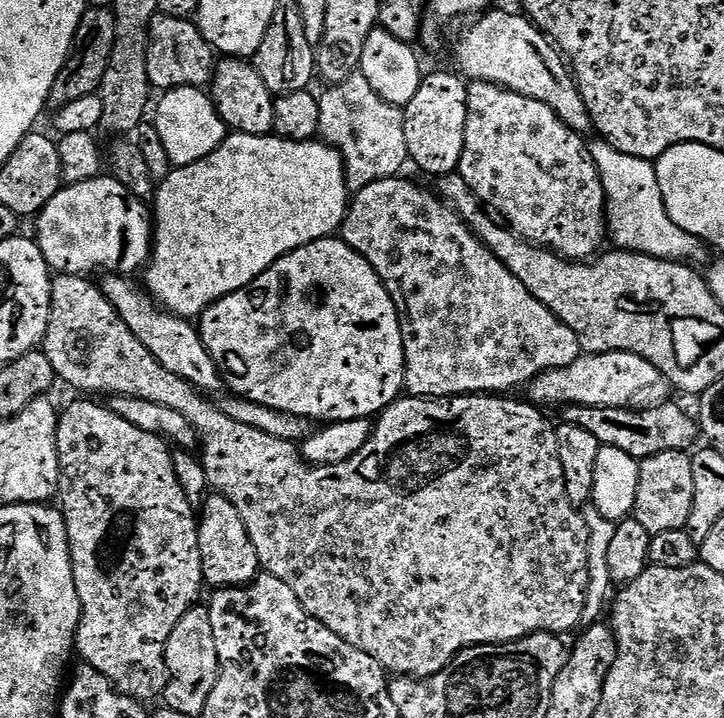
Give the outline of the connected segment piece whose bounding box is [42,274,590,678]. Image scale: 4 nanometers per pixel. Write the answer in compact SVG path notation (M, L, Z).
M60 274L60 275L57 275L57 276L56 276L56 277L55 277L55 279L53 279L53 281L52 281L52 309L51 309L51 310L50 310L50 318L49 318L49 319L48 319L48 329L47 329L47 330L46 330L46 334L45 334L45 335L44 335L44 343L43 343L43 345L42 345L42 351L43 351L43 352L44 352L44 353L45 353L45 354L46 354L46 358L50 358L50 366L54 366L54 370L55 370L55 371L56 371L56 375L57 375L57 377L59 377L59 379L60 379L60 380L61 380L61 381L63 381L63 383L64 383L64 380L65 380L65 382L66 382L66 383L68 383L68 384L69 384L69 386L70 386L70 387L72 387L72 388L76 388L76 389L78 389L78 390L82 390L82 391L84 391L84 392L81 392L81 393L84 393L84 394L93 394L93 395L96 395L96 396L99 396L99 395L98 395L98 394L106 394L106 395L105 395L105 396L109 396L109 397L113 397L113 396L129 396L129 397L130 397L130 398L142 398L142 399L143 399L143 400L145 400L145 401L146 401L146 402L158 402L158 406L170 406L170 410L178 410L178 414L183 414L183 415L185 415L185 417L186 417L186 418L187 418L187 419L189 419L189 421L190 421L190 424L191 424L191 425L192 425L192 426L194 426L194 427L195 427L195 428L196 428L196 432L197 432L197 433L198 433L198 434L199 434L199 435L200 435L200 443L201 443L201 445L202 445L202 463L203 463L203 465L204 465L204 469L205 469L205 470L206 470L206 478L207 478L207 479L208 479L208 487L209 487L209 489L212 489L212 490L215 490L215 491L216 491L216 492L217 492L217 493L219 493L219 495L222 495L222 496L224 496L224 497L226 497L226 498L227 498L227 499L228 499L228 500L229 500L229 501L230 501L230 502L234 502L234 510L238 510L238 514L242 514L242 522L246 522L246 534L250 534L250 542L254 542L254 550L255 550L255 551L256 551L256 553L257 553L257 554L258 554L258 562L259 562L259 563L260 563L260 566L261 566L261 569L263 569L263 571L264 571L264 572L265 572L265 573L267 573L267 575L270 575L270 576L273 576L273 577L274 577L274 578L278 578L278 582L286 582L286 586L290 586L290 590L294 590L294 594L298 594L298 600L299 600L299 601L300 601L300 602L302 602L302 606L303 606L303 607L304 607L304 608L305 608L305 609L306 609L306 610L307 610L307 612L309 612L309 614L311 614L311 616L313 616L313 617L314 617L314 618L318 618L318 622L322 622L322 623L323 623L323 624L325 624L325 625L326 625L326 626L327 626L327 627L328 627L328 628L329 628L329 629L330 629L330 630L334 630L334 634L338 634L338 638L342 638L342 639L343 639L343 640L345 640L345 641L346 641L346 642L350 642L350 646L354 646L354 647L355 647L355 648L357 648L357 649L358 649L358 650L362 650L362 651L363 651L363 652L365 652L365 653L366 653L366 654L370 654L370 658L374 658L374 659L375 659L375 660L377 660L377 661L378 661L378 663L379 663L379 664L380 664L380 665L381 665L381 666L382 666L382 667L383 667L383 668L384 668L384 670L385 670L385 673L388 673L388 674L391 674L391 675L392 675L392 676L393 676L393 677L397 677L397 676L414 676L414 677L417 677L417 678L423 678L423 677L426 677L426 676L433 676L433 675L434 675L434 674L438 674L438 673L439 673L439 672L440 672L440 671L442 671L442 670L443 670L443 668L444 668L444 667L446 667L446 666L447 666L447 664L451 664L451 663L452 663L452 659L453 659L453 658L455 658L455 657L456 657L456 655L458 655L458 654L459 654L459 653L460 653L460 651L462 651L462 650L463 650L463 648L472 648L472 647L474 647L474 645L476 645L476 644L513 644L513 643L514 643L514 641L515 641L515 640L521 640L521 639L522 639L522 638L526 638L526 637L527 637L527 636L532 636L532 635L534 635L534 633L536 633L536 632L550 632L550 633L553 633L553 634L565 634L565 633L564 633L564 632L572 632L572 631L574 631L574 632L573 632L573 633L575 633L575 632L576 632L576 631L577 631L577 629L579 629L579 628L580 628L580 627L581 627L581 624L582 624L582 618L583 618L583 610L584 610L584 607L585 607L585 606L586 606L586 602L587 602L587 594L588 594L588 582L589 582L589 579L588 579L588 543L589 543L589 542L590 542L590 534L589 534L589 533L588 533L588 530L587 530L587 524L586 524L586 522L585 522L585 521L584 521L584 520L583 520L583 514L582 514L582 512L581 512L581 509L580 509L580 508L579 508L579 507L577 507L577 505L575 505L575 504L572 504L572 503L571 503L571 502L570 502L570 498L566 498L566 482L565 482L565 481L564 481L564 475L563 475L563 474L562 474L562 458L561 458L561 457L560 457L560 447L559 447L559 446L558 446L558 438L557 438L557 437L556 437L556 429L557 429L557 425L556 425L556 424L555 424L555 423L553 423L553 424L551 424L551 422L550 422L550 421L548 421L548 420L547 420L547 418L546 418L546 417L544 417L544 416L543 416L543 414L542 414L542 413L540 413L540 412L543 412L543 411L541 411L541 409L540 409L540 408L539 408L539 407L537 407L537 405L535 405L535 404L533 404L533 403L531 403L531 402L525 402L525 401L524 401L524 400L523 400L523 399L521 399L521 400L522 400L522 401L520 401L520 400L508 400L508 399L512 399L512 398L505 398L505 397L504 397L504 396L503 396L503 395L500 395L500 394L469 394L469 395L466 395L466 396L442 396L442 397L439 397L439 398L425 398L425 397L423 397L423 396L409 396L409 395L407 395L407 394L404 394L404 395L401 395L401 397L400 397L400 399L399 399L399 400L395 400L395 402L394 402L394 403L392 403L392 405L391 405L391 406L390 406L390 407L389 407L389 408L386 408L386 409L384 409L384 411L383 411L383 412L381 412L381 413L379 413L379 416L378 416L378 419L377 419L377 420L376 420L376 421L375 421L375 424L374 424L374 427L373 427L373 429L372 429L372 437L370 437L370 439L368 439L368 441L367 441L367 442L366 442L366 446L362 446L362 450L358 450L358 454L354 454L354 458L350 458L350 459L349 459L349 460L347 460L347 461L346 461L346 462L338 462L338 463L337 463L337 464L335 464L335 465L334 465L334 466L322 466L322 467L321 467L321 468L318 468L318 467L316 467L316 465L315 465L315 464L308 464L308 463L306 463L306 462L305 462L305 460L304 460L304 457L303 457L303 456L301 456L301 454L300 454L300 450L299 450L299 447L297 447L297 445L296 445L296 444L295 444L295 443L293 443L293 441L291 441L291 440L279 440L279 439L278 439L278 438L274 438L274 437L273 437L273 436L271 436L271 435L270 435L270 434L262 434L262 430L254 430L254 426L242 426L242 422L234 422L234 418L230 418L230 417L229 417L229 416L228 416L228 415L226 415L226 414L225 414L225 413L224 413L224 410L223 410L223 407L221 407L221 405L220 405L220 404L219 404L219 403L217 403L217 404L211 404L211 402L210 402L210 401L208 401L208 400L211 400L211 399L208 399L208 398L207 398L207 397L206 397L206 396L205 396L205 395L204 395L204 394L203 394L203 393L202 393L202 392L201 392L201 391L200 391L200 389L199 389L199 388L196 388L196 387L194 387L194 385L192 385L192 384L187 384L187 382L185 382L185 380L183 380L183 379L182 379L182 378L178 378L178 374L170 374L170 370L166 370L166 369L165 369L165 368L164 368L164 367L163 367L163 366L162 366L162 362L158 362L158 358L154 358L154 354L150 354L150 350L146 350L146 346L142 346L142 342L138 342L138 338L134 338L134 334L130 334L130 326L126 326L126 322L122 322L122 318L121 318L121 317L120 317L120 316L119 316L119 314L118 314L118 313L117 313L117 312L116 312L116 311L115 311L115 310L114 310L114 306L110 306L110 302L109 302L109 301L108 301L108 299L106 299L106 297L105 297L105 296L104 296L104 293L103 293L103 292L101 292L101 291L100 291L100 289L99 289L99 287L97 287L97 285L96 285L96 284L95 284L95 283L93 283L93 284L91 284L91 282L90 282L90 281L88 281L88 280L91 280L91 279L88 279L88 278L85 278L85 277L84 277L84 276L83 276L83 275L79 275L79 276L65 276L65 275L63 275L63 274Z

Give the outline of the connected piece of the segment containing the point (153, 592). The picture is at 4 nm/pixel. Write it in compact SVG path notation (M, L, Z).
M80 398L68 409L59 413L60 421L56 437L58 438L58 454L60 455L60 490L58 504L64 514L66 530L68 531L68 545L72 555L72 573L80 599L80 625L76 627L76 642L74 645L78 656L89 668L98 670L111 682L117 692L123 696L129 696L141 702L149 702L155 698L163 697L168 685L168 667L166 666L166 642L170 642L170 634L174 634L174 626L197 603L200 596L200 588L205 587L204 571L202 570L202 554L198 550L198 523L197 513L192 503L186 498L182 486L178 482L178 474L174 474L174 462L172 461L173 449L169 441L163 436L155 436L146 430L138 430L138 426L130 426L126 418L118 418L103 403L95 404L95 399Z

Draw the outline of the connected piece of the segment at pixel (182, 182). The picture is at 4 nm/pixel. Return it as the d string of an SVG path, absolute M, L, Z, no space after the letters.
M228 134L224 141L214 149L208 157L194 162L192 165L184 167L173 167L172 173L159 181L158 187L154 192L154 251L151 254L150 263L147 265L148 284L147 291L156 297L157 301L167 311L175 312L176 315L185 318L199 317L216 300L221 300L226 294L236 292L240 288L245 288L247 284L258 279L262 273L274 263L275 260L281 260L283 256L295 248L301 248L311 244L313 240L323 240L331 237L332 232L341 227L344 223L344 217L348 215L350 207L350 180L346 175L346 165L343 155L331 143L321 142L319 139L311 140L286 140L282 136L269 134L267 136L246 136L243 134Z

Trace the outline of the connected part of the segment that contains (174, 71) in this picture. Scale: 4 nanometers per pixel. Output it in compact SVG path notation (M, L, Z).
M160 14L152 21L148 33L148 82L153 89L207 85L217 63L212 45L206 42L199 27L191 19Z

